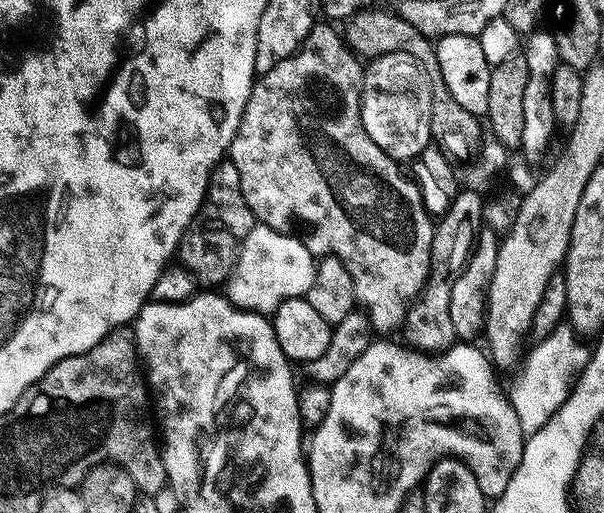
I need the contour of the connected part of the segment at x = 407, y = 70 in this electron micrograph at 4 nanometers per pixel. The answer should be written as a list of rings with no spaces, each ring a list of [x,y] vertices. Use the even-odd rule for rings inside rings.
[[[395,51],[384,54],[372,59],[364,67],[361,79],[361,123],[367,136],[371,136],[371,140],[379,144],[379,148],[385,155],[398,163],[405,164],[408,158],[420,159],[422,152],[431,144],[432,90],[433,82],[423,63],[415,56],[408,55],[407,52]]]

